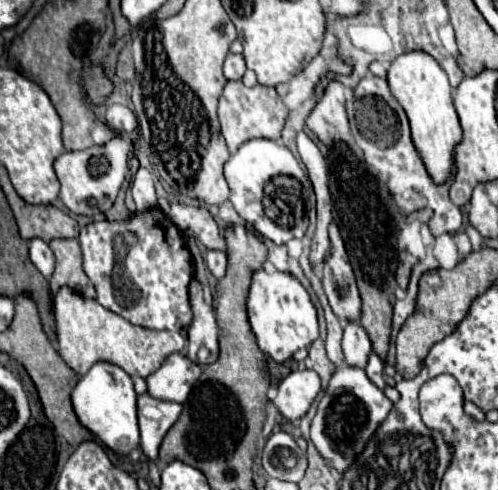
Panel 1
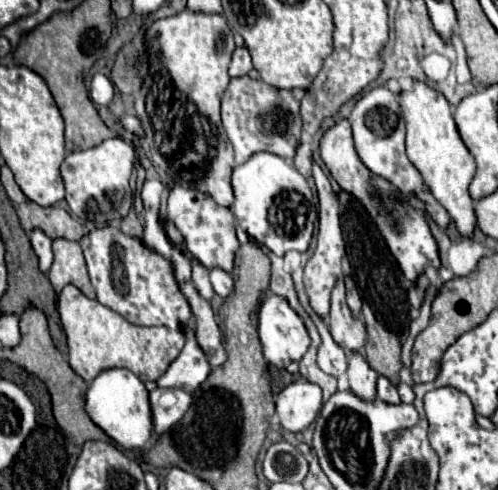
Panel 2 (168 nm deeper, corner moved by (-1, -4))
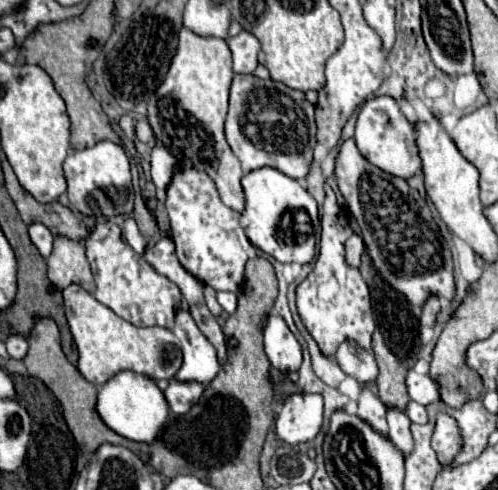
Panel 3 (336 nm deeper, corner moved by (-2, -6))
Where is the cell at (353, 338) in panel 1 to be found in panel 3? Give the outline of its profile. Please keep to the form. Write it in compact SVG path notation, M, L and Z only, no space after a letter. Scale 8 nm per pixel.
M370 384L360 386L360 396L358 396L358 416L366 420L374 430L380 434L388 434L388 424L386 424L386 406L380 402L376 396L374 388Z

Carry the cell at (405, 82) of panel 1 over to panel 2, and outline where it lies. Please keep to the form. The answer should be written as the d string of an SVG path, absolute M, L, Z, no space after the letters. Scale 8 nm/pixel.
M415 82L413 92L401 92L399 104L407 124L407 158L421 172L437 202L449 212L457 232L463 238L471 238L477 228L477 216L469 196L469 184L475 176L475 160L457 132L449 102L427 84Z

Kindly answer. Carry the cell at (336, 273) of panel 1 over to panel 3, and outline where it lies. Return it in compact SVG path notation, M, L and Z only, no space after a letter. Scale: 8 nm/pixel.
M344 340L344 344L340 344L334 358L340 364L340 368L348 376L356 378L360 384L372 384L376 380L378 368L376 368L372 350L364 352L364 348L356 348L356 344L352 344L352 340Z

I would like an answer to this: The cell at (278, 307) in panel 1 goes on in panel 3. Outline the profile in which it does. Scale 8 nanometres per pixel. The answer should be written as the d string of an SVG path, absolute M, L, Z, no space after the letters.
M270 314L266 320L264 348L270 364L280 372L298 370L302 364L302 346L278 314Z

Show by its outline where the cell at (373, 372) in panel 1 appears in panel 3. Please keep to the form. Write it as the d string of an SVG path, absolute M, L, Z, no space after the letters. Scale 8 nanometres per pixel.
M390 406L388 408L388 426L390 426L388 434L390 434L392 442L396 444L396 448L402 454L408 454L414 448L414 442L412 442L410 420L408 420L406 412L400 410L400 408L396 408L396 406Z

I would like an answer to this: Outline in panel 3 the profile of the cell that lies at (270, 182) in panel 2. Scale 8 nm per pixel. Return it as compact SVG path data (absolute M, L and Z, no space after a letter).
M256 168L244 174L242 188L246 194L246 208L240 216L240 226L248 240L278 262L312 262L316 246L314 236L320 228L320 220L316 200L310 192L298 180L284 176L284 172L276 168Z

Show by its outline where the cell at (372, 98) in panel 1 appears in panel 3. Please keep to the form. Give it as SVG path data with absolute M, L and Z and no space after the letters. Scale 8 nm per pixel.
M376 96L376 98L364 102L364 106L358 112L354 140L358 144L360 154L370 164L380 168L382 172L388 172L392 176L408 180L414 174L418 174L422 168L420 158L418 158L418 150L416 150L416 142L414 142L412 124L400 112L400 106L392 96Z

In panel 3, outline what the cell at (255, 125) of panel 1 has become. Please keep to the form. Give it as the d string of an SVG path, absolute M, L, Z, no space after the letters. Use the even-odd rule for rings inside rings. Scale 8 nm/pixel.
M236 74L230 86L226 140L232 152L242 162L244 172L262 166L272 166L296 180L302 180L308 174L312 150L316 144L314 106L304 98L304 92L300 90L292 90L274 80L260 80L252 74ZM298 124L300 124L300 150L298 150Z

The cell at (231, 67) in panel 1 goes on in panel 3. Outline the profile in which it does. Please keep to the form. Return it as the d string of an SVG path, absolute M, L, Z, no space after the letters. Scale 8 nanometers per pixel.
M242 30L238 36L228 40L228 46L234 58L234 72L252 74L258 66L258 52L260 52L260 42L256 40L256 36Z

